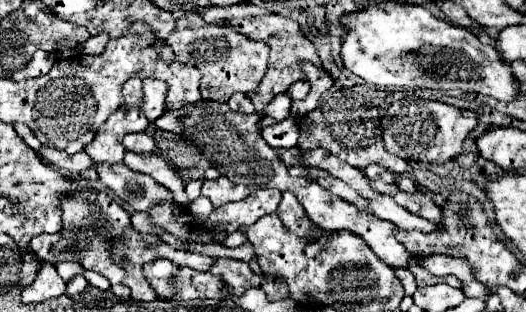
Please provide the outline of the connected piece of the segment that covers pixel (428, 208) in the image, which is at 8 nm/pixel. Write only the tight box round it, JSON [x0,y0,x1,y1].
[382,185,444,221]

